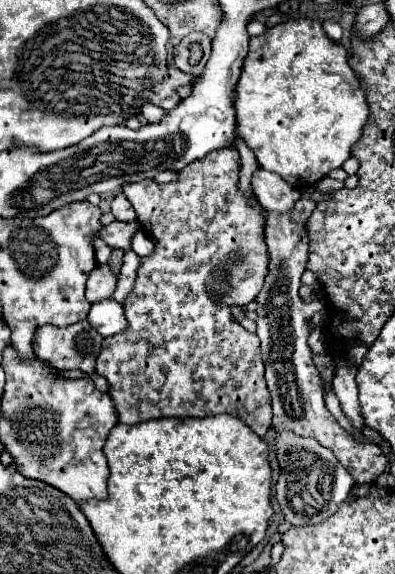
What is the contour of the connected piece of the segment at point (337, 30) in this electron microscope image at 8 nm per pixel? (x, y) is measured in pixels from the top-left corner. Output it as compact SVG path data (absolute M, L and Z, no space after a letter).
M326 20L323 22L323 28L329 38L332 39L334 42L341 41L343 30L337 22L333 20Z

